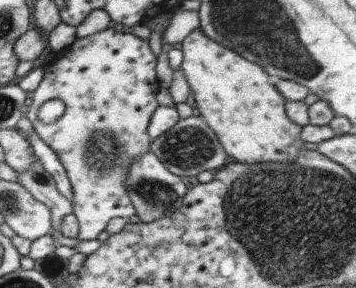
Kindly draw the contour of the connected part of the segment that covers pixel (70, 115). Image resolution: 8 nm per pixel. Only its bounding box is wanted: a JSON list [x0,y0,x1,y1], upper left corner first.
[25,25,161,240]

